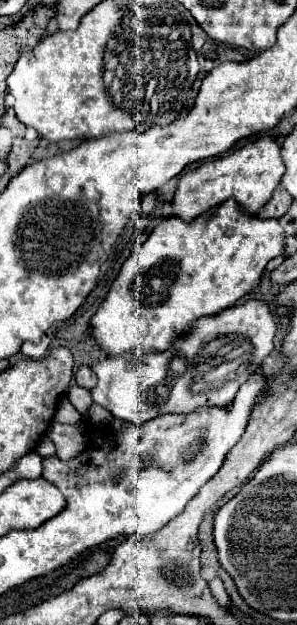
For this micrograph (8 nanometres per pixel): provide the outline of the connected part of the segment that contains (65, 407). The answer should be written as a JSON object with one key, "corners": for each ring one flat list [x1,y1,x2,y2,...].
{"corners":[[68,393,62,395,62,399,58,401,58,411,54,415,54,421,58,423,66,423,66,425,74,425,82,419,82,415,76,411,76,407,72,405,72,401,68,399]]}

